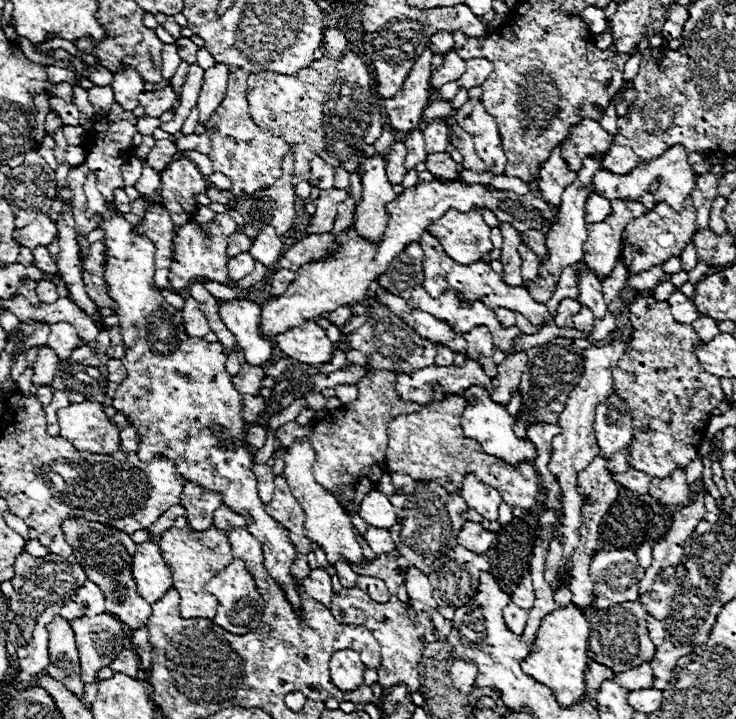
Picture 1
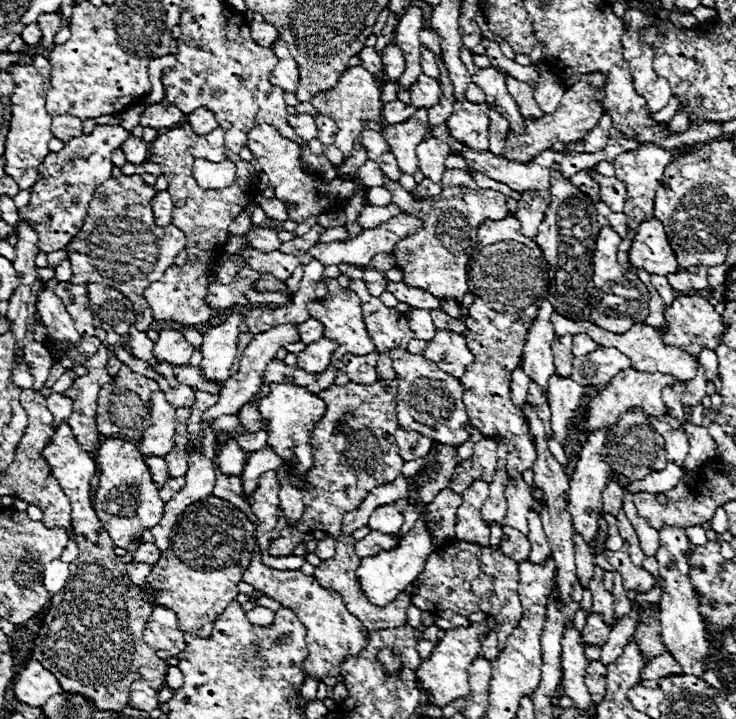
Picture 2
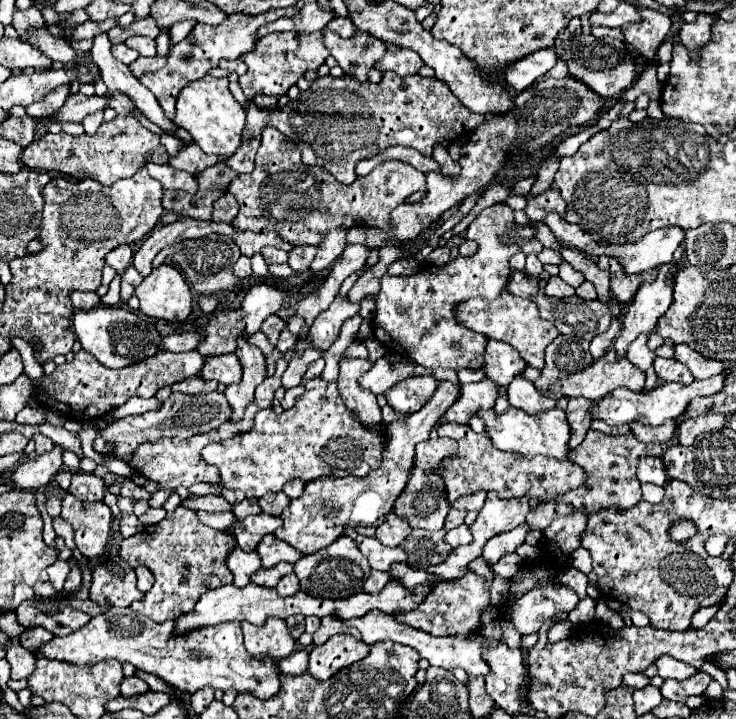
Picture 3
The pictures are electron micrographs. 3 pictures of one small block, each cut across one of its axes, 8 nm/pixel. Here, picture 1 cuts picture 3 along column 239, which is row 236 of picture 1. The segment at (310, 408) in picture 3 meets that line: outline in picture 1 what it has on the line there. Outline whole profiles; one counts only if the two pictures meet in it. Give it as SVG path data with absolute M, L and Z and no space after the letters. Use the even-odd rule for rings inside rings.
M448 210L442 218L430 224L428 232L440 240L450 258L462 264L480 260L492 250L490 226L484 222L482 210L470 210L466 214Z

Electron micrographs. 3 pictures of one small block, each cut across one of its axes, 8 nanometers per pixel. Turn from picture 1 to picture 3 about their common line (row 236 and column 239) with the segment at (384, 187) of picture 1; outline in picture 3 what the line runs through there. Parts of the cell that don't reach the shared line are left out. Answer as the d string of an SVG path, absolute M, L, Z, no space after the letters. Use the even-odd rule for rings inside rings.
M236 354L208 356L204 360L200 376L206 380L216 380L220 384L232 384L232 382L240 382L242 366L240 366Z

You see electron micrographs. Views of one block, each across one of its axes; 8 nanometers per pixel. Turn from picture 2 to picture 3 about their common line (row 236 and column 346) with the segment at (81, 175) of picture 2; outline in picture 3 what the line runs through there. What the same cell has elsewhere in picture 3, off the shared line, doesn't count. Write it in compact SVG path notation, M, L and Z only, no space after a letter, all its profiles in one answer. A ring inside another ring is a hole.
M328 28L322 30L322 42L330 50L330 54L338 60L344 74L352 74L356 80L366 82L368 70L374 68L376 60L384 54L386 46L372 34L358 30L352 38L340 38Z

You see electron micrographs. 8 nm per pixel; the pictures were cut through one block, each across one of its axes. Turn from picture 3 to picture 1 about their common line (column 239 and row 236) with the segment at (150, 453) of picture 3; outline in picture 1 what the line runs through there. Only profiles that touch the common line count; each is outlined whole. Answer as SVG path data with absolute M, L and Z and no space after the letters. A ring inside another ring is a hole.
M428 232L422 234L420 244L422 244L424 256L426 256L426 258L424 258L424 276L426 276L426 280L424 280L422 288L424 288L430 296L438 298L438 296L442 296L442 294L448 292L448 290L454 290L454 292L458 294L458 298L460 298L464 304L474 304L476 300L480 300L480 302L482 302L486 308L490 308L490 310L508 308L508 310L520 312L520 314L524 314L534 326L542 326L542 324L546 322L546 318L548 318L546 306L534 302L534 300L528 296L528 292L526 292L524 286L522 286L522 288L510 288L508 284L504 284L504 282L502 282L502 276L500 276L498 272L494 272L494 270L490 268L490 264L486 264L484 260L478 260L478 262L474 262L474 264L458 264L456 260L452 260L450 256L446 256L442 244L440 244L432 234L428 234Z

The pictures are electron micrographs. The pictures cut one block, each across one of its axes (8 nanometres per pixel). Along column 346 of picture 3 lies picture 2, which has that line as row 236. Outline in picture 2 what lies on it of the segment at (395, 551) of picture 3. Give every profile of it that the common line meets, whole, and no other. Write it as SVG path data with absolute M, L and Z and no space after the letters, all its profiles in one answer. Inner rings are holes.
M528 190L522 192L522 198L518 200L518 212L516 218L522 224L522 232L530 238L536 238L538 228L546 216L550 202L550 192L548 190Z

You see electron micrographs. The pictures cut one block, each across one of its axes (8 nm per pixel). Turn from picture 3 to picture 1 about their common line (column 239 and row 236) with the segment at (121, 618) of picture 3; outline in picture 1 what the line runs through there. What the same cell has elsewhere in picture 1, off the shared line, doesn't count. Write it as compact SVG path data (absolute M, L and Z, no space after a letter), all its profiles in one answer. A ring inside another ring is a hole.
M690 196L684 200L682 212L674 212L668 204L662 202L646 216L632 220L622 232L622 242L628 242L632 246L632 262L628 268L628 276L636 276L644 270L650 270L652 266L662 266L670 256L680 256L690 238L694 236L694 232L696 232L696 208Z

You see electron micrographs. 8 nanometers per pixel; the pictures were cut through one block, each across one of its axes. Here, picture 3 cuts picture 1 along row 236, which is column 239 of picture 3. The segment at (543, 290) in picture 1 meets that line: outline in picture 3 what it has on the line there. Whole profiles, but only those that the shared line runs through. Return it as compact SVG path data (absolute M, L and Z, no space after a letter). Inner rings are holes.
M234 548L226 560L230 572L234 574L234 584L236 586L246 586L250 582L250 576L254 574L254 570L258 570L260 564L260 556L256 550L252 552L244 552L240 548Z

